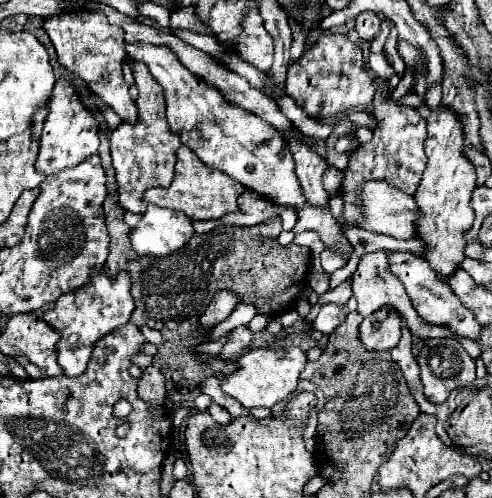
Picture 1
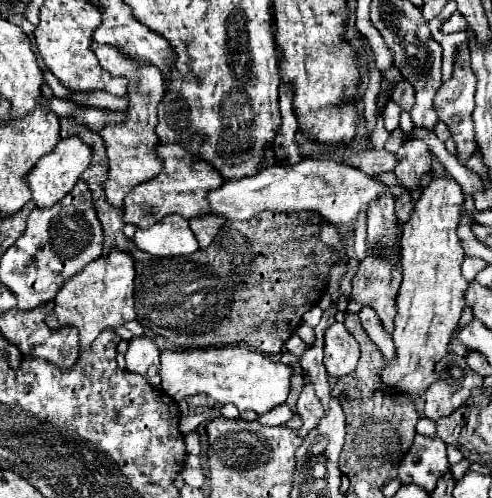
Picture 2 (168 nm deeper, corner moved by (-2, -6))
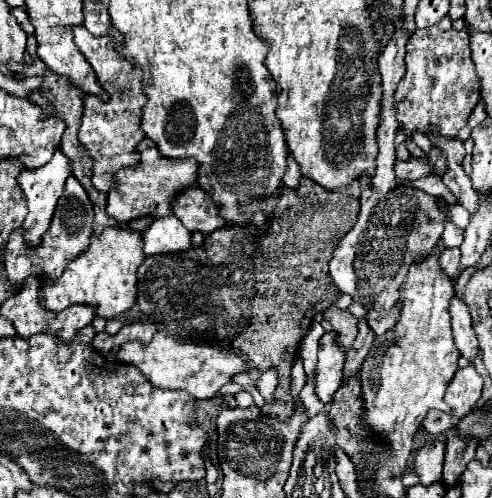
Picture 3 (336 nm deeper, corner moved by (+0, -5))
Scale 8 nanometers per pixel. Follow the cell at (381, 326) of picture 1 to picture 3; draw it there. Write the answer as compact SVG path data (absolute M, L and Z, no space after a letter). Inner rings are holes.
M411 184L395 186L389 192L379 192L375 188L363 188L361 198L359 198L359 202L361 202L359 218L357 218L355 226L345 234L345 238L341 238L341 242L337 244L337 248L333 252L333 258L329 262L329 274L331 274L337 290L341 290L345 294L353 294L353 300L379 300L373 306L377 310L391 308L399 300L399 288L409 272L409 266L413 262L421 262L437 246L437 238L441 238L441 234L443 234L443 222L451 220L459 228L465 228L469 224L469 212L461 204L451 206L449 212L443 214L439 210L439 200L441 198L431 196Z

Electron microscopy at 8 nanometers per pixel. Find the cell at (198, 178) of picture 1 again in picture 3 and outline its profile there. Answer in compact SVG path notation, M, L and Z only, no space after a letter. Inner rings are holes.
M145 148L141 152L141 160L135 168L125 168L125 174L117 174L115 176L115 188L111 188L107 192L107 216L113 218L115 222L123 224L135 218L163 218L171 214L171 202L173 198L197 184L197 162L193 160L181 160L181 162L173 162L167 158L161 158L159 150L153 148Z

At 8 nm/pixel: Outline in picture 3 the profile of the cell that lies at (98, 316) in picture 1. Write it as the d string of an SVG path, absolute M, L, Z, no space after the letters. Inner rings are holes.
M129 224L105 228L99 236L91 236L91 244L83 254L71 260L65 272L55 282L41 282L41 306L51 312L61 312L69 304L89 304L101 318L123 314L135 304L137 296L137 268L145 260L143 234L135 232Z

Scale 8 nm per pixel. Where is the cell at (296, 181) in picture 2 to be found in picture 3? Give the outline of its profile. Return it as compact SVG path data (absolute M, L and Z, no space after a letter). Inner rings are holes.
M195 186L181 190L173 200L171 208L173 208L173 214L191 232L201 232L207 236L213 230L227 224L219 214L219 206L213 206L209 194L203 194L203 190Z

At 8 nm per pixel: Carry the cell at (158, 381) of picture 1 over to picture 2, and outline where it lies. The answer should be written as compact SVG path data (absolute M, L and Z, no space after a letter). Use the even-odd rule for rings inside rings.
M133 337L129 341L129 351L125 353L127 369L131 373L141 373L153 389L161 389L161 375L159 375L159 349L151 341L151 337Z

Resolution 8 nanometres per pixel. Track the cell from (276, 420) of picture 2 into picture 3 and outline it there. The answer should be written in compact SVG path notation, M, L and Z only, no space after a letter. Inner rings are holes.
M240 374L234 377L234 383L240 385L244 390L247 390L252 395L254 403L262 407L263 398L259 394L255 382L256 380L252 377L252 374Z

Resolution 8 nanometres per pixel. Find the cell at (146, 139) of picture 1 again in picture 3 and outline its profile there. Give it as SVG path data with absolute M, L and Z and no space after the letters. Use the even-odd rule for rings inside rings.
M75 26L73 34L75 34L75 44L79 46L81 54L93 66L97 74L97 82L109 94L109 100L101 104L101 108L91 110L93 116L87 118L87 112L85 112L83 124L79 128L79 142L87 150L87 156L93 158L91 182L97 190L109 192L109 188L113 188L115 172L125 166L135 166L139 162L139 154L135 152L135 148L145 138L139 126L141 106L145 104L143 90L141 90L141 74L135 72L125 60L117 56L113 32L107 32L105 36L93 36L89 34L89 30L85 30L85 26Z

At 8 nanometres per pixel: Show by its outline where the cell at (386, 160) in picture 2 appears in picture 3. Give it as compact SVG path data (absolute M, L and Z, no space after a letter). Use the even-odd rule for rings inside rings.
M411 158L409 162L397 162L395 164L395 174L397 178L403 180L417 180L423 176L433 174L433 164L429 164L427 160L419 160L419 158Z

